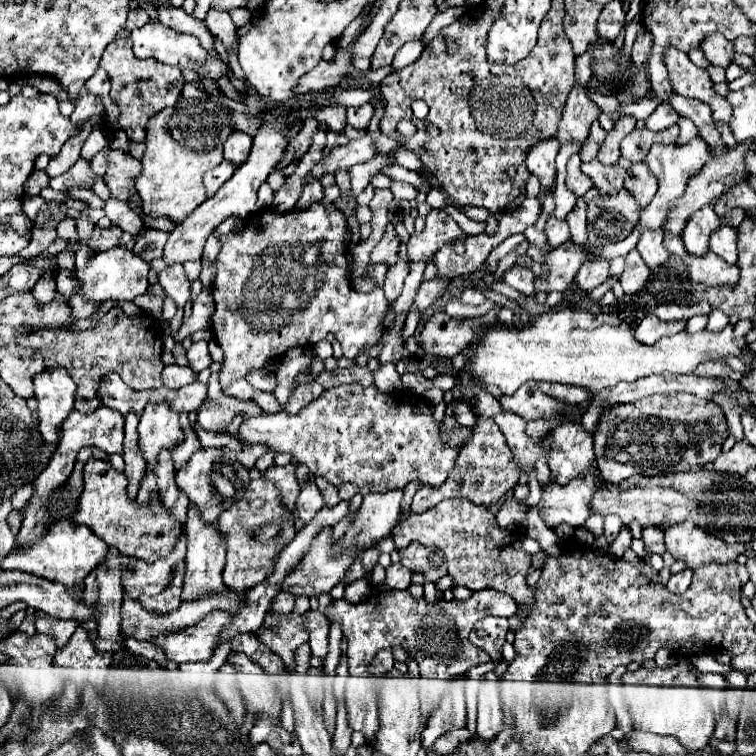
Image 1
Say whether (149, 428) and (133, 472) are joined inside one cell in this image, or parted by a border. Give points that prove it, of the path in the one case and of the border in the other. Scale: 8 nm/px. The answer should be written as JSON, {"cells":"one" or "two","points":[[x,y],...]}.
{"cells":"two","points":[[140,416],[140,422],[138,425],[138,435],[140,447],[142,448],[143,456],[147,463],[147,470]]}

